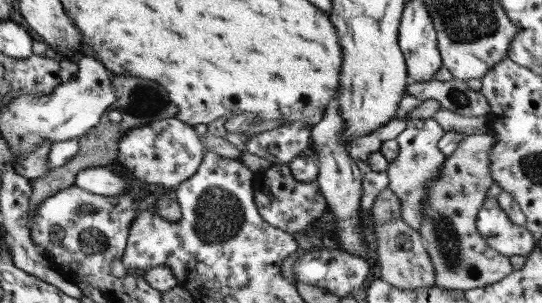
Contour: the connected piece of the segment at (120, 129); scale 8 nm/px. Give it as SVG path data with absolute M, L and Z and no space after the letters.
M112 75L111 81L115 101L106 107L99 116L99 123L92 127L86 135L79 140L79 152L77 152L67 163L53 169L48 169L43 177L31 181L32 190L28 201L28 229L32 224L34 209L38 203L46 197L57 193L62 188L74 185L74 177L78 171L91 166L107 166L113 162L117 155L117 145L123 133L143 125L155 124L157 121L173 118L177 113L177 106L168 99L165 89L156 82L140 79L137 77L125 77L125 75Z

